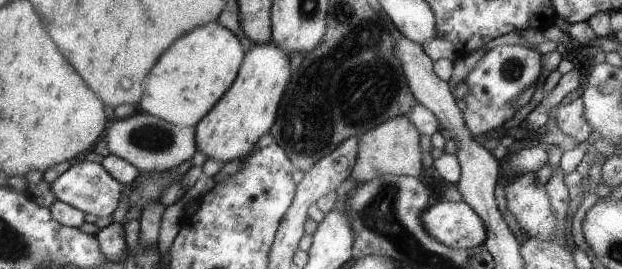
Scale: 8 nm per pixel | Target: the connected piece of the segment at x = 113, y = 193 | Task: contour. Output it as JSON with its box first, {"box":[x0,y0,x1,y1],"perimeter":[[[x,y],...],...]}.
{"box":[49,159,123,218],"perimeter":[[[83,159],[73,162],[67,172],[57,177],[53,183],[49,183],[49,187],[51,187],[55,200],[61,201],[85,215],[92,214],[97,218],[107,218],[115,211],[119,197],[121,197],[121,189],[123,189],[122,183],[115,181],[101,165]]]}

